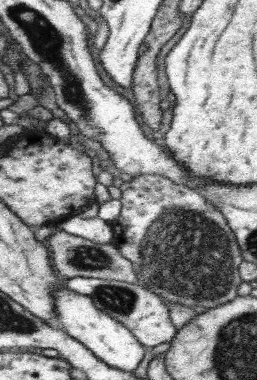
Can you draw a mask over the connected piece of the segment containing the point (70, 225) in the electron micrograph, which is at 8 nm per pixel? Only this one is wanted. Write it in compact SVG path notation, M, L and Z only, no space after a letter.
M73 214L64 219L60 219L57 225L57 229L92 240L92 242L112 243L114 237L112 225L100 216L83 219Z

